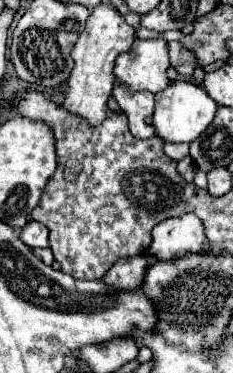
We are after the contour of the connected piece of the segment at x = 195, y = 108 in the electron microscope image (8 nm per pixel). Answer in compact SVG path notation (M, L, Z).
M175 80L169 82L167 88L155 94L155 114L153 126L155 134L165 142L191 142L195 140L215 118L217 102L191 80Z

